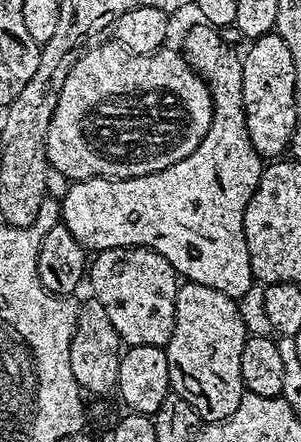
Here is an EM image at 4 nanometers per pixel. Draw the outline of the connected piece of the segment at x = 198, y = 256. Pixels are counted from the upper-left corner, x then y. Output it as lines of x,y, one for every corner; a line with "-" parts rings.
195,22
183,36
183,59
211,91
211,125
197,150
181,158
181,162
153,174
131,176
128,180
94,176
92,180
74,181
61,200
61,222
69,234
73,234
73,238
92,253
98,254
110,248
152,248
161,254
161,258
168,260
184,281
209,286
218,292
231,288
231,297
237,298
239,286
251,286
253,283
243,219
265,164
247,136
243,109
243,61
240,53
235,53
219,36
222,36
220,29
202,22

